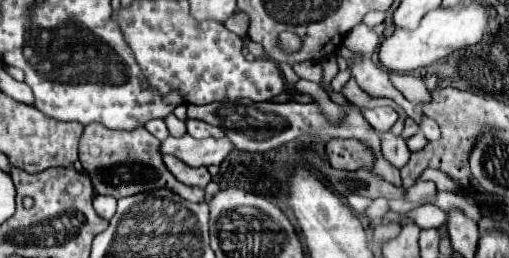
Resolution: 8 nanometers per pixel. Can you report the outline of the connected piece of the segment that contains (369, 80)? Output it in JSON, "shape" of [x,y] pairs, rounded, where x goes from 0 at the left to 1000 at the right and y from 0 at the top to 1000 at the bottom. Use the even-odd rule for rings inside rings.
{"shape":[[[713,225],[701,233],[701,248],[694,256],[694,302],[701,310],[701,326],[729,372],[729,380],[768,380],[776,388],[776,403],[784,403],[796,442],[804,457],[823,481],[829,465],[827,442],[815,442],[815,411],[768,326],[764,310],[764,279],[756,264],[741,264],[729,225]]]}

